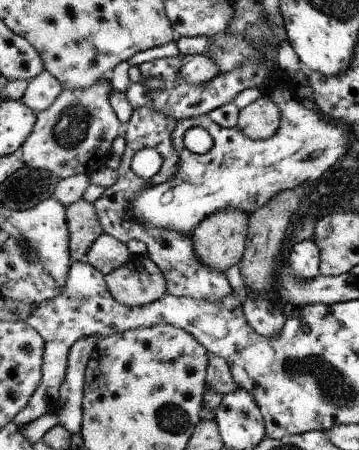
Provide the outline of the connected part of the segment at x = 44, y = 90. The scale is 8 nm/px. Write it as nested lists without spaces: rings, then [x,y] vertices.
[[[44,70],[28,82],[21,100],[38,115],[48,109],[64,89],[63,85],[48,70]]]

